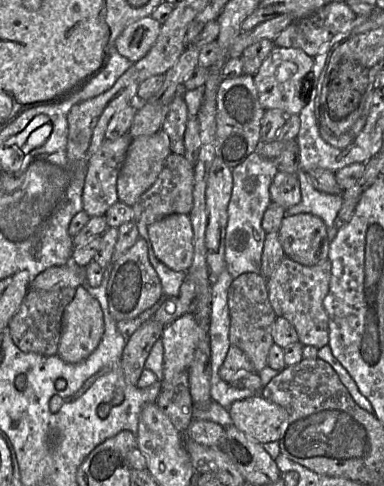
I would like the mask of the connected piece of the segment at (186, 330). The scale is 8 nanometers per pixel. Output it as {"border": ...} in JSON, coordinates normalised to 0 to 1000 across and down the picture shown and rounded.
{"border":[[[497,640],[435,669],[417,700],[427,714],[419,794],[443,788],[464,770],[487,763],[523,693],[523,677]]]}

